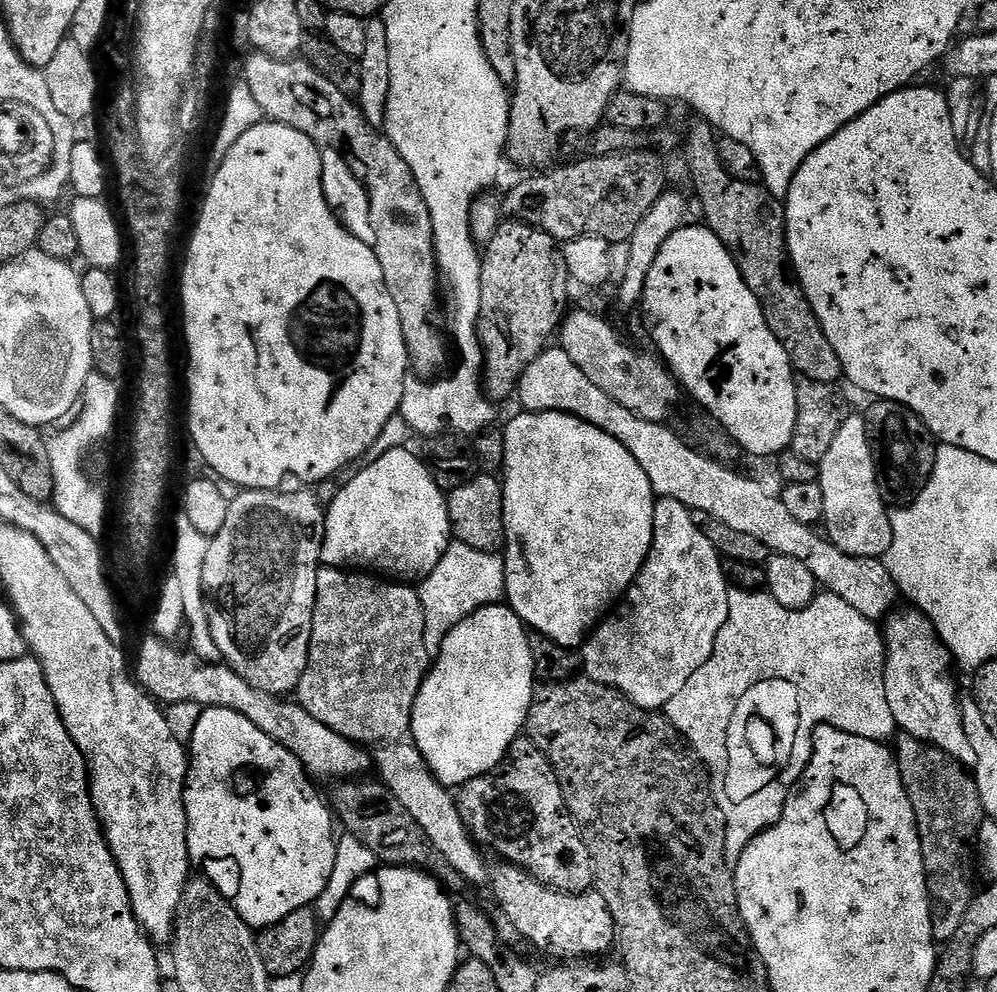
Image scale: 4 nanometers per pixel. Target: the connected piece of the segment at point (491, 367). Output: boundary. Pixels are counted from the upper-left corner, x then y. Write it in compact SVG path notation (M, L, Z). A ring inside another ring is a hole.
M505 219L482 252L482 306L476 327L484 351L482 383L493 401L501 402L511 392L513 395L517 391L519 378L526 366L542 355L549 347L551 340L548 339L557 335L569 307L568 288L570 281L566 262L557 240L534 226L523 224L521 220Z

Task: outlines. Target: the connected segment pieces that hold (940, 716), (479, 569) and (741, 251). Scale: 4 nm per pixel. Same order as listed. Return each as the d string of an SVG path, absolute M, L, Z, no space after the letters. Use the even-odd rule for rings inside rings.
M907 607L893 611L882 624L885 654L884 681L886 702L890 702L890 714L894 714L894 722L901 733L918 738L923 744L933 744L938 750L953 756L965 768L975 769L974 749L966 738L966 726L962 722L960 713L961 697L956 696L956 680L952 677L952 672L954 673L952 653L940 640L931 620L915 607Z
M453 542L432 573L419 581L418 591L426 618L426 650L429 657L435 658L440 655L442 642L450 630L458 626L458 622L479 608L501 603L505 599L503 555L474 550L474 546Z
M707 122L695 123L689 126L688 137L686 135L683 137L682 153L684 152L684 160L688 163L688 176L692 179L694 190L692 192L702 202L703 223L719 238L722 246L726 246L726 250L734 258L746 286L750 286L750 294L758 298L762 314L774 338L778 338L782 350L786 350L793 369L806 379L835 385L839 381L838 378L844 376L842 362L838 362L838 354L834 354L830 338L826 338L795 272L792 271L792 259L788 256L788 235L784 229L784 204L774 199L759 183L742 182L731 176L722 166L722 158L718 158L716 129Z

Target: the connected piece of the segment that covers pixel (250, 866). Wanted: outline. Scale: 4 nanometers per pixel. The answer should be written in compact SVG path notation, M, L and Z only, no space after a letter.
M211 706L205 707L198 718L198 724L194 727L193 738L190 743L190 759L188 761L188 779L184 785L184 809L186 810L186 818L188 819L188 859L193 865L204 864L203 875L212 881L219 892L224 895L227 900L232 901L232 905L238 910L238 914L245 922L252 927L253 930L263 930L270 927L272 924L282 922L282 918L286 918L286 914L294 914L294 910L299 908L307 908L315 905L318 897L322 894L322 890L326 890L326 882L330 882L330 873L334 871L334 860L337 845L337 833L332 833L332 820L334 824L334 813L324 800L320 797L320 792L316 788L317 785L313 783L308 775L308 771L302 766L302 762L294 755L290 754L290 750L286 750L286 746L282 746L278 742L274 742L274 738L270 738L270 734L262 734L262 730L258 730L258 726L254 726L254 722L250 722L250 718L246 718L241 712L235 712L230 708L214 708Z

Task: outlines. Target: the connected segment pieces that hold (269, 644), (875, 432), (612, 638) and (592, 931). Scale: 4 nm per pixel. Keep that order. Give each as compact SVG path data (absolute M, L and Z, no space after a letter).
M244 490L233 495L225 525L209 539L202 570L204 595L210 605L210 630L223 663L242 674L252 686L281 698L295 693L308 665L326 515L325 505L320 505L314 493L284 491Z
M879 398L873 399L871 403L866 411L868 441L873 456L878 458L883 475L884 472L888 475L888 480L880 480L880 493L884 495L885 501L900 506L915 500L928 485L934 470L938 444L930 429L904 404Z
M674 498L657 499L652 549L636 580L628 587L628 604L613 607L582 645L582 672L587 679L617 688L623 696L649 710L667 706L670 698L690 682L690 674L702 670L728 617L730 585L724 575L724 560L710 538L698 530L692 513L691 508Z
M496 862L491 865L494 899L500 909L514 922L524 942L532 943L540 952L556 958L604 958L618 944L616 923L606 898L595 890L562 892L534 878L517 864Z

